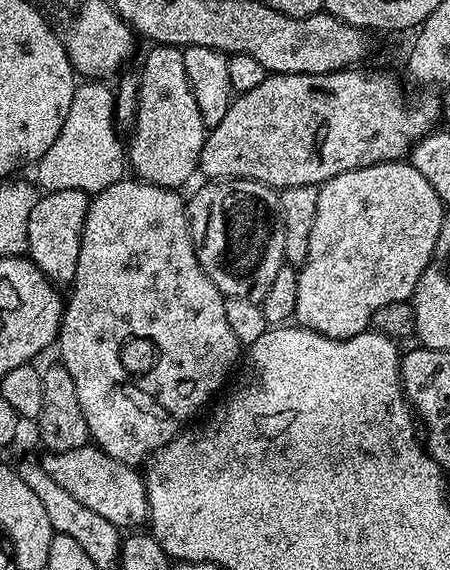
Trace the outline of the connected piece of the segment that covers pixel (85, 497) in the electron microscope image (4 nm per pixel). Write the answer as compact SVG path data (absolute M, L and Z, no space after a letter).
M89 443L74 451L48 453L43 458L44 470L58 482L65 491L70 491L82 507L110 519L121 531L136 531L148 519L148 492L139 468L122 463Z

